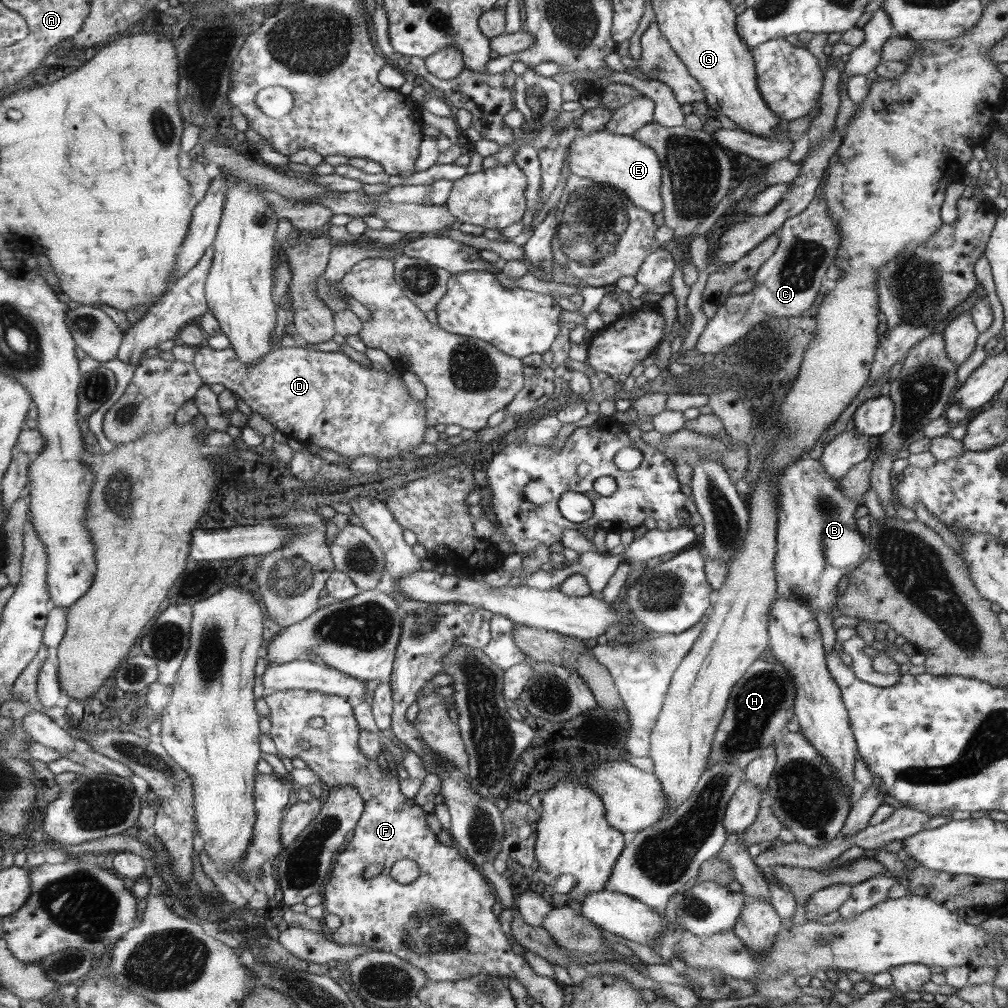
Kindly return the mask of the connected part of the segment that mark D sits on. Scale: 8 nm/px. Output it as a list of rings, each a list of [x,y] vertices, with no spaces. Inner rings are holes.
[[[203,344],[202,346],[195,348],[195,356],[192,364],[197,368],[198,374],[202,377],[202,380],[206,385],[224,384],[228,390],[231,390],[238,398],[244,400],[244,402],[251,408],[252,412],[258,412],[264,419],[268,420],[268,422],[270,422],[276,430],[281,431],[286,437],[298,438],[298,440],[305,446],[316,445],[321,449],[329,448],[330,450],[340,453],[340,455],[346,457],[349,462],[362,455],[378,457],[379,461],[392,461],[396,458],[400,458],[399,453],[402,451],[413,452],[413,449],[416,446],[425,443],[424,430],[426,430],[427,424],[426,404],[422,401],[418,404],[419,400],[414,402],[414,400],[410,398],[408,388],[404,386],[404,382],[402,381],[402,371],[400,370],[396,370],[394,373],[390,374],[389,372],[386,372],[386,370],[374,364],[371,368],[360,365],[359,362],[352,360],[341,350],[325,352],[310,350],[306,347],[276,348],[276,350],[270,350],[270,352],[266,353],[264,357],[256,359],[254,363],[246,365],[246,363],[242,363],[242,361],[238,359],[238,355],[234,353],[234,349],[232,349],[232,347],[218,350],[210,347],[208,344]]]

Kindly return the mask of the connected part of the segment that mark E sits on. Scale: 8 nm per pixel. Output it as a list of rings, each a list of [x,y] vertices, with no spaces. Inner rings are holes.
[[[606,129],[588,135],[580,134],[568,145],[565,158],[572,175],[620,187],[634,205],[650,211],[651,214],[663,209],[660,194],[662,184],[660,158],[650,146],[642,144],[633,136],[610,133]]]

